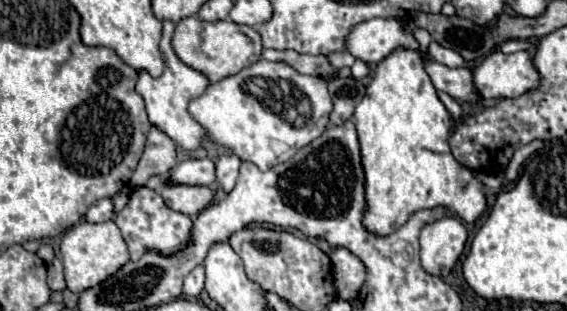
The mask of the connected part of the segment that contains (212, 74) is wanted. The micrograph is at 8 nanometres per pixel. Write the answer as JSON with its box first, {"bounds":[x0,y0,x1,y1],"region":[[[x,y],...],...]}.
{"bounds":[173,16,263,82],"region":[[[189,16],[183,18],[175,28],[173,50],[181,62],[205,74],[209,82],[219,82],[239,72],[239,68],[247,68],[247,64],[255,64],[255,60],[261,58],[263,46],[261,46],[261,36],[251,26],[235,24],[231,20],[205,22],[199,20],[197,16]]]}

